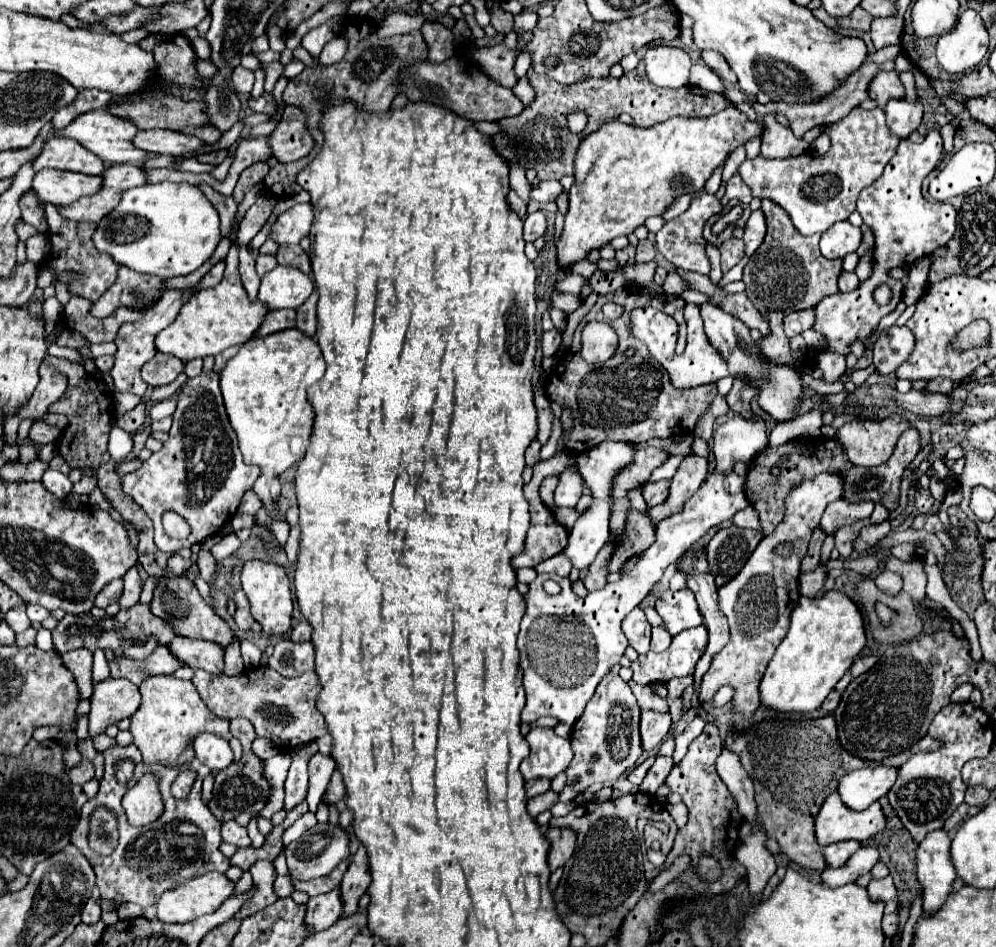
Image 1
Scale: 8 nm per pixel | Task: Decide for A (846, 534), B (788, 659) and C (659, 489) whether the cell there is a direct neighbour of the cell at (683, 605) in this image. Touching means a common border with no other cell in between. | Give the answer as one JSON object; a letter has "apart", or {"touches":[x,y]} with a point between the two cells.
{"A":"apart","B":"apart","C":"apart"}

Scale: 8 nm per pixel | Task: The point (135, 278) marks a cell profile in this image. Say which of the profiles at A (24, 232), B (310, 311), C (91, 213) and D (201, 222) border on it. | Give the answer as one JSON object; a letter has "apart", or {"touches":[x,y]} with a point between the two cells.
{"A":"apart","B":"apart","C":"apart","D":{"touches":[142,272]}}

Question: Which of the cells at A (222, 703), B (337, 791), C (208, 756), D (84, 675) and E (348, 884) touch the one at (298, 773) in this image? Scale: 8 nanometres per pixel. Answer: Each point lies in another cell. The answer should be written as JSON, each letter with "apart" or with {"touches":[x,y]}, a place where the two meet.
{"A":{"touches":[302,744]},"B":"apart","C":"apart","D":"apart","E":"apart"}

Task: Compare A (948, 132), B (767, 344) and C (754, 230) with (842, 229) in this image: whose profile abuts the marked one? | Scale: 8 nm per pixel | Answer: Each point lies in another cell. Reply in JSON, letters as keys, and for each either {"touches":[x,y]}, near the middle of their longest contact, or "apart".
{"A":"apart","B":{"touches":[822,254]},"C":"apart"}

